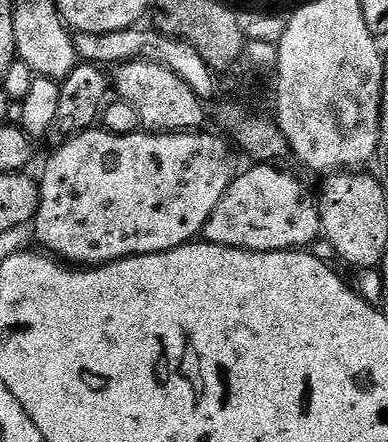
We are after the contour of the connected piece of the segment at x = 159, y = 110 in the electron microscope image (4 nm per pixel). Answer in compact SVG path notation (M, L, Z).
M148 60L127 61L113 73L113 89L122 100L128 101L139 113L144 130L152 133L181 133L195 131L203 121L204 102L200 100L177 74Z

